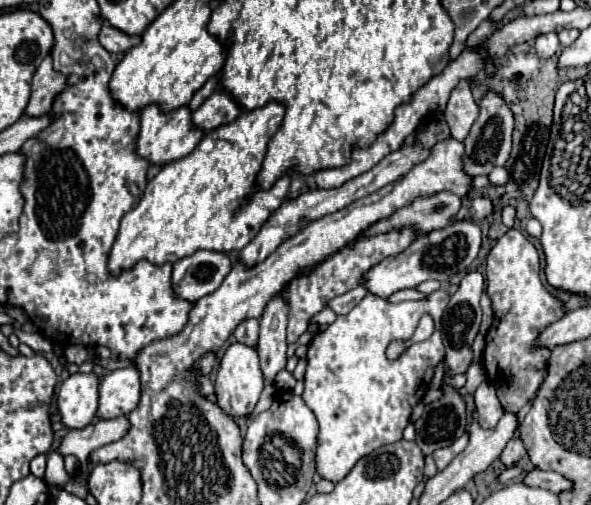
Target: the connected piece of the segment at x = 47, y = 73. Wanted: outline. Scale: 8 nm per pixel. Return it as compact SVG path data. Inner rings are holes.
M46 56L46 60L40 64L32 78L32 96L24 114L30 114L30 118L40 118L42 114L50 112L52 100L58 92L64 90L64 86L66 78L60 72L52 70L52 58Z

